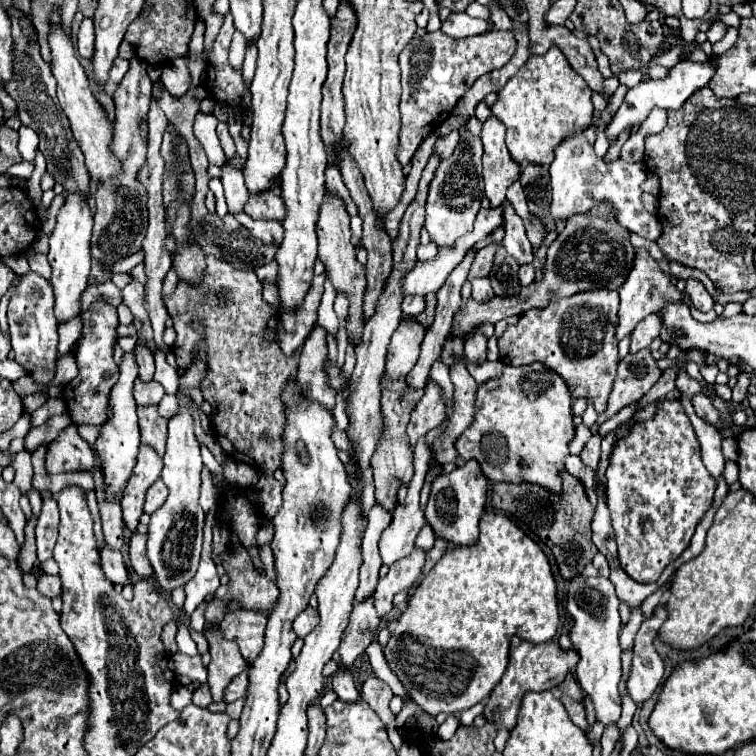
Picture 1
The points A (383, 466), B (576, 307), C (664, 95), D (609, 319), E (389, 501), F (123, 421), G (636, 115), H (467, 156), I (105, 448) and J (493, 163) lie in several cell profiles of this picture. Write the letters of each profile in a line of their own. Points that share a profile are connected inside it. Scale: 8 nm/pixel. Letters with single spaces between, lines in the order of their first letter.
A E
B D
C G
F I
H
J

